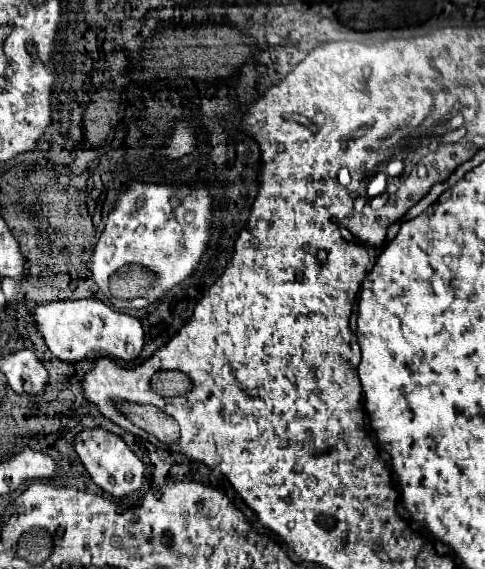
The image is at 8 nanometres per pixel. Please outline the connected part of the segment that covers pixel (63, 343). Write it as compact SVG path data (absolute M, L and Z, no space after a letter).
M94 297L38 305L30 311L30 317L34 319L40 335L44 337L44 343L50 353L66 363L76 363L84 357L94 357L94 353L132 361L144 345L144 331L136 317L120 313Z

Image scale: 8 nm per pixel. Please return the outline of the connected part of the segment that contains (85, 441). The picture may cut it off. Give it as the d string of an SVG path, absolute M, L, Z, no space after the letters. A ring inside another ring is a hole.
M84 429L74 437L74 449L82 461L82 465L86 467L88 475L92 477L92 481L106 493L114 495L114 497L122 497L128 493L134 493L142 487L144 483L144 463L128 449L128 445L114 433L106 431L106 429Z

